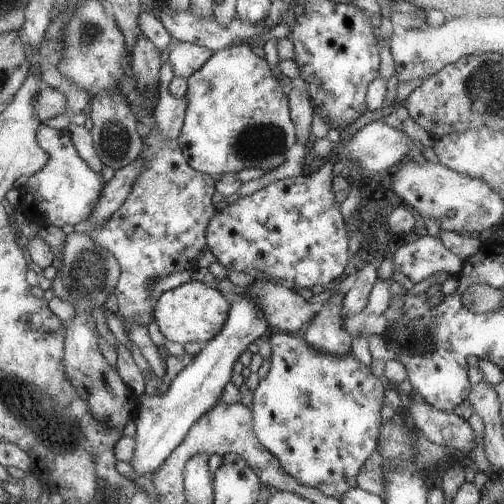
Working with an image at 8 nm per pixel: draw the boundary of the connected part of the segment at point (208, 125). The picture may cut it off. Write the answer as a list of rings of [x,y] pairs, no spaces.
[[[246,43],[213,51],[212,56],[187,78],[185,99],[187,107],[178,141],[186,162],[196,172],[211,177],[238,173],[245,168],[262,168],[268,172],[286,161],[286,152],[297,142],[287,91],[268,61],[254,54]]]

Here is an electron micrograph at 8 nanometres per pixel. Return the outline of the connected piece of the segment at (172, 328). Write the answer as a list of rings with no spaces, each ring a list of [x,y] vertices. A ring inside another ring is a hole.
[[[190,280],[163,292],[154,302],[152,313],[165,341],[206,344],[222,330],[230,307],[230,297],[220,289]]]

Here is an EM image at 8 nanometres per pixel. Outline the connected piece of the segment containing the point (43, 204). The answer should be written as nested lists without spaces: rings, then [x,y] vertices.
[[[44,123],[36,129],[35,139],[38,146],[49,156],[44,168],[26,177],[24,186],[19,189],[20,200],[16,208],[24,214],[32,224],[46,226],[53,224],[64,228],[65,224],[72,227],[86,220],[100,198],[101,188],[106,184],[102,174],[98,175],[82,160],[74,148],[68,130],[48,127]]]

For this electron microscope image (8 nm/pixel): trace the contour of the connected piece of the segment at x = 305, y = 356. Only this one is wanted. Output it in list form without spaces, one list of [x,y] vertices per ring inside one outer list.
[[[273,331],[272,334],[267,335],[266,339],[271,344],[271,366],[266,378],[260,380],[256,390],[253,391],[251,410],[253,434],[257,436],[259,443],[280,461],[280,464],[290,476],[293,476],[301,484],[319,488],[324,494],[340,500],[347,490],[357,486],[358,473],[362,465],[377,450],[377,440],[383,423],[380,410],[387,384],[383,379],[374,375],[370,366],[362,364],[362,361],[359,361],[352,353],[344,356],[334,356],[330,353],[319,351],[309,345],[304,337],[298,336],[297,333]]]

